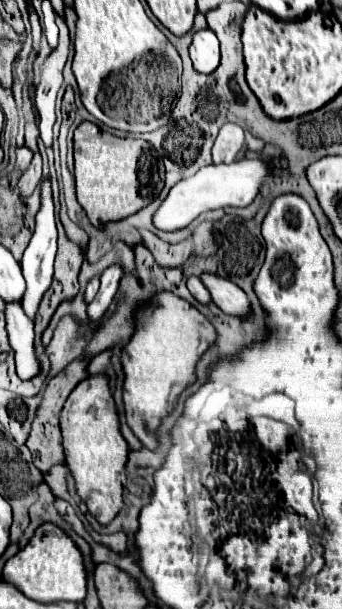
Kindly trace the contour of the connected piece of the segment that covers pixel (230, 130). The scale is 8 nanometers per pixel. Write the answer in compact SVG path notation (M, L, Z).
M226 123L220 129L216 143L212 147L214 163L216 165L218 163L232 163L242 147L244 147L244 129L236 123Z

